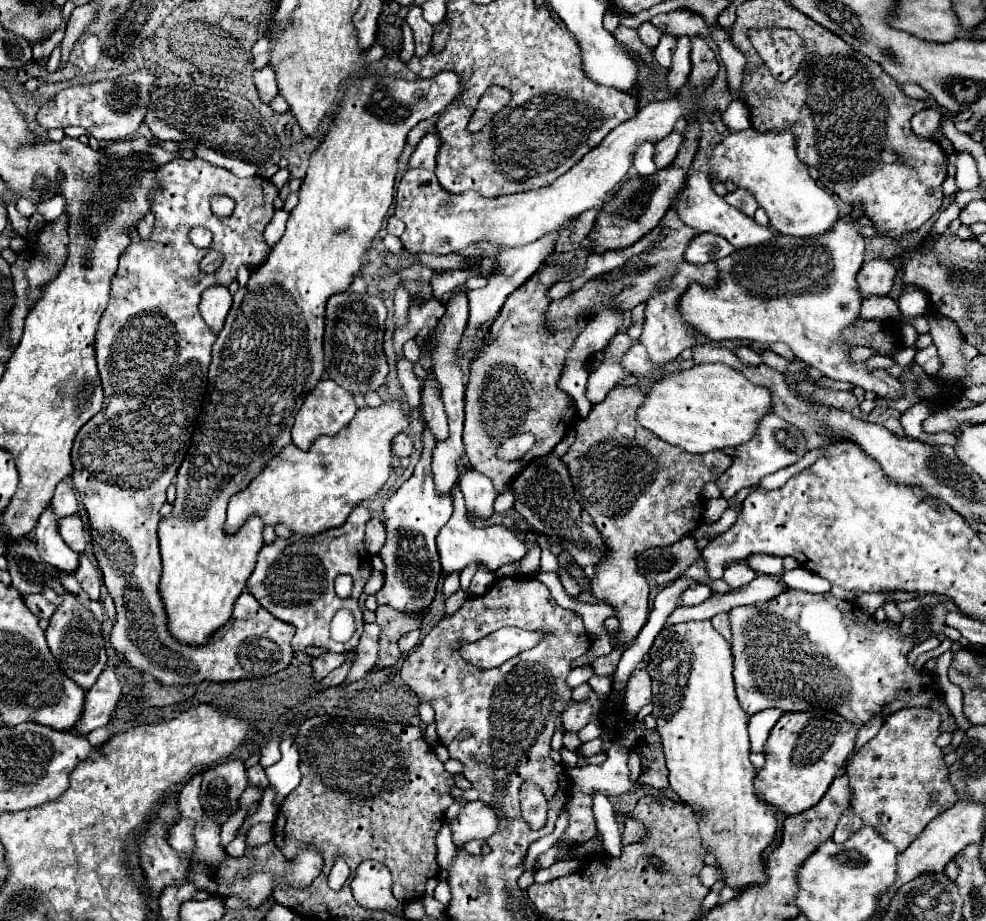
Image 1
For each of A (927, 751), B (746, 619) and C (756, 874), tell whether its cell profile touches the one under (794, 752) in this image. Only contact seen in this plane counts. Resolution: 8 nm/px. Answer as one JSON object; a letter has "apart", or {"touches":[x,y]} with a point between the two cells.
{"A":{"touches":[846,760]},"B":{"touches":[827,710]},"C":{"touches":[758,795]}}

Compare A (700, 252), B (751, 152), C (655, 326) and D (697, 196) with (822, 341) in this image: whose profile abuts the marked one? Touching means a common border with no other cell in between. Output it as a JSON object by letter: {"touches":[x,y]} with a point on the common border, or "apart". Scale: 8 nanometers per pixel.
{"A":{"touches":[725,256]},"B":{"touches":[810,236]},"C":{"touches":[702,286]},"D":{"touches":[758,246]}}

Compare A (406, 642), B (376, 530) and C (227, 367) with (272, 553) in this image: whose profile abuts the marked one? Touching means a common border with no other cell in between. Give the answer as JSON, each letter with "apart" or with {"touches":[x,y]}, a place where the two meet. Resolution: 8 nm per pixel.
{"A":"apart","B":{"touches":[365,530]},"C":{"touches":[254,567]}}

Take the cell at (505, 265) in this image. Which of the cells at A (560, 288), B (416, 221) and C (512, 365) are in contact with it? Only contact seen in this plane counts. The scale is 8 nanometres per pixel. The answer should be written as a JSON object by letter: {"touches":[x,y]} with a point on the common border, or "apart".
{"A":"apart","B":{"touches":[530,242]},"C":{"touches":[517,288]}}

